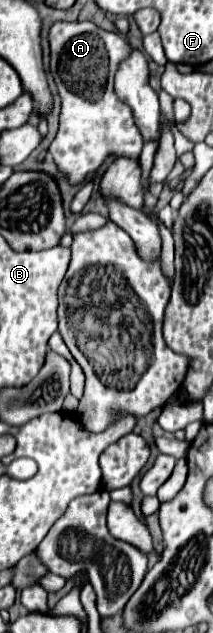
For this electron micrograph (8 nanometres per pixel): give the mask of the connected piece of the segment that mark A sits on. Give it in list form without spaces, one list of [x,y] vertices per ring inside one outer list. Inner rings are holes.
[[[90,21],[78,23],[54,23],[50,29],[50,73],[58,85],[58,93],[62,99],[62,113],[60,113],[60,129],[56,139],[50,145],[50,153],[58,165],[58,171],[66,175],[70,185],[82,185],[88,175],[96,173],[106,157],[130,157],[140,159],[142,151],[142,135],[134,123],[134,117],[130,113],[130,107],[120,101],[120,97],[114,93],[114,75],[118,71],[118,65],[130,55],[130,45],[124,41],[120,33],[110,33],[100,27],[96,27]]]

